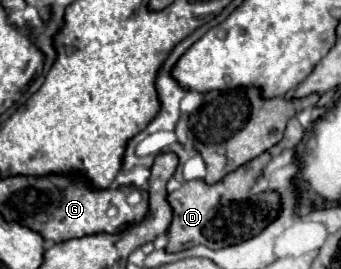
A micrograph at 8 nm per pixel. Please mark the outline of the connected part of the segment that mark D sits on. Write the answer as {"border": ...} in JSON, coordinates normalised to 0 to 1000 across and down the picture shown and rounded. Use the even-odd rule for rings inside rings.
{"border":[[[786,565],[733,595],[721,617],[674,639],[633,684],[604,684],[598,669],[557,669],[493,721],[493,758],[504,773],[504,833],[493,848],[487,937],[528,937],[563,907],[598,907],[610,922],[657,922],[674,907],[704,907],[786,840],[815,796],[815,729],[768,714],[733,743],[733,699],[768,647],[774,617],[798,595]]]}

